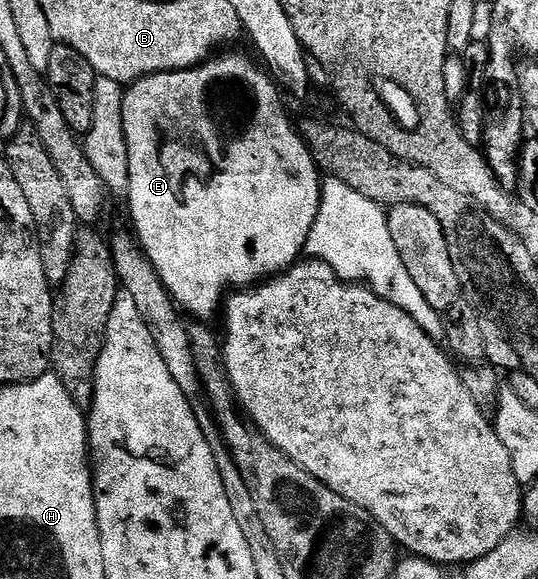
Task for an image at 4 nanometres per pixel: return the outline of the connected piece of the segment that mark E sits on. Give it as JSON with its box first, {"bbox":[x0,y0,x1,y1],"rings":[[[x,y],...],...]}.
{"bbox":[123,51,321,319],"rings":[[[223,51],[218,55],[212,55],[205,61],[192,65],[189,69],[175,69],[171,73],[150,73],[148,77],[140,77],[137,81],[132,81],[126,86],[123,95],[123,122],[125,123],[125,143],[129,147],[129,191],[125,194],[125,201],[131,204],[131,221],[135,224],[133,230],[134,236],[137,238],[138,248],[143,250],[153,263],[153,267],[157,271],[157,275],[161,279],[161,283],[169,291],[169,295],[174,299],[175,304],[179,306],[184,314],[192,313],[192,318],[207,319],[203,317],[211,317],[215,312],[220,312],[221,306],[224,304],[225,298],[229,291],[238,291],[244,287],[254,287],[280,273],[286,273],[292,265],[296,264],[304,256],[307,248],[307,240],[309,239],[309,231],[313,227],[313,223],[317,219],[317,211],[319,210],[319,194],[321,192],[321,170],[315,164],[313,155],[308,151],[307,145],[303,142],[303,137],[299,134],[298,128],[287,118],[287,109],[283,106],[284,94],[281,92],[280,86],[277,84],[270,72],[254,56],[246,57],[243,53],[227,53],[231,51]]]}

